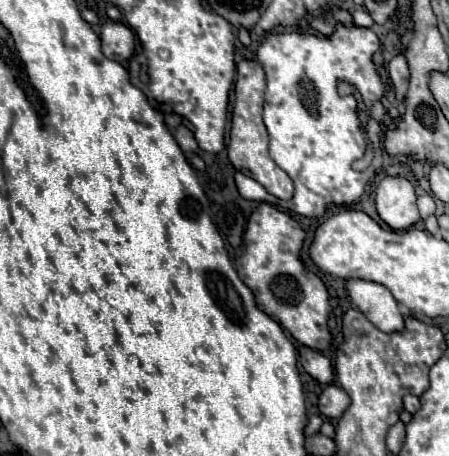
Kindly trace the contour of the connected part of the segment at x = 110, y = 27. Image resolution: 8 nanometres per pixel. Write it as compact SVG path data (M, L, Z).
M108 20L100 28L100 38L102 38L102 52L110 60L126 62L134 54L136 38L134 38L134 32L124 22Z

